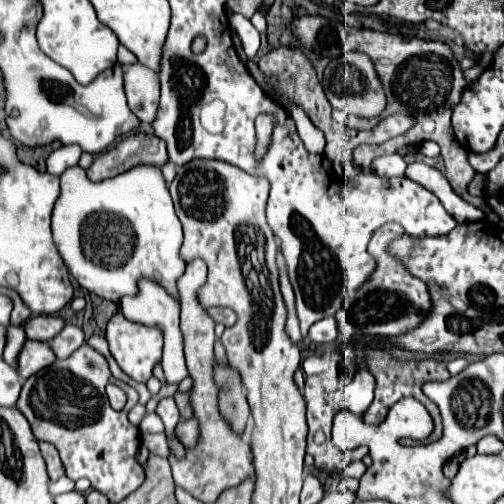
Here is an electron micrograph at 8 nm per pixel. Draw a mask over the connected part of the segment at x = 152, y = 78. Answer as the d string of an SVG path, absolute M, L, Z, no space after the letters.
M140 62L120 66L124 72L124 92L130 110L142 122L152 122L158 110L158 76Z

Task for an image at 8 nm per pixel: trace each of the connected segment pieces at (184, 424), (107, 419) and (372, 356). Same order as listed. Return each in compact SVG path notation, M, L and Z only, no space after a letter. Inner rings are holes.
M194 418L182 420L182 422L176 426L176 434L178 434L180 440L186 444L186 448L190 448L190 444L194 444L194 440L198 440L198 424L194 424Z
M84 344L70 358L56 360L52 366L30 376L22 386L16 408L30 422L38 442L56 446L70 480L88 478L94 490L102 492L110 502L120 502L144 482L144 470L134 460L140 446L140 432L126 420L136 402L138 392L116 380L110 374L106 358ZM108 382L124 388L128 394L128 402L120 412L112 410L108 402L104 392Z
M366 348L366 350L364 350L364 366L366 366L366 368L374 374L374 378L376 378L376 396L374 396L370 408L368 408L368 410L364 412L364 416L362 416L364 422L368 422L368 424L378 424L378 422L382 422L382 420L386 418L388 408L390 408L392 404L396 404L402 396L412 396L412 398L420 400L420 402L426 406L426 410L430 412L430 416L432 416L432 420L434 420L434 430L432 430L432 434L424 440L424 444L430 444L430 442L438 440L438 436L442 436L442 418L440 418L438 406L424 396L422 384L428 382L428 380L446 380L446 378L450 378L450 372L446 370L446 362L444 362L444 360L434 360L434 358L432 358L432 360L400 362L400 360L396 360L396 358L390 354L390 350L386 350L386 348Z

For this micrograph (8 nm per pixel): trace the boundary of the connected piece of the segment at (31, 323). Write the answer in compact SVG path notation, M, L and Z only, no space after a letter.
M32 316L24 324L24 332L28 340L50 342L64 326L64 320L58 316Z

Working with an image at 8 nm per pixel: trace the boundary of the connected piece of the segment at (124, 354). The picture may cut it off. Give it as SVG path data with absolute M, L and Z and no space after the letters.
M114 314L112 320L108 322L106 340L110 344L110 352L116 358L118 366L136 382L146 382L152 376L154 364L162 360L162 332L158 332L158 328L130 322L122 314Z

